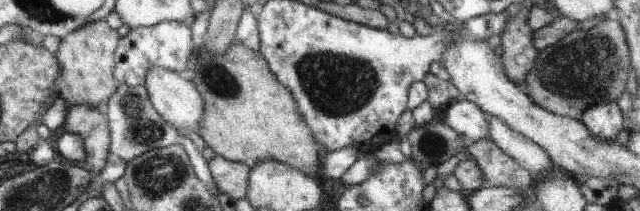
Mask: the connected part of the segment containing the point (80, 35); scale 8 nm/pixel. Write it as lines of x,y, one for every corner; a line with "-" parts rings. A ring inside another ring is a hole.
105,19
87,23
60,39
59,50
55,54
60,70
54,88
68,106
98,108
99,104
107,102
109,96
114,94
118,87
113,74
114,52
119,39
117,30
111,28

